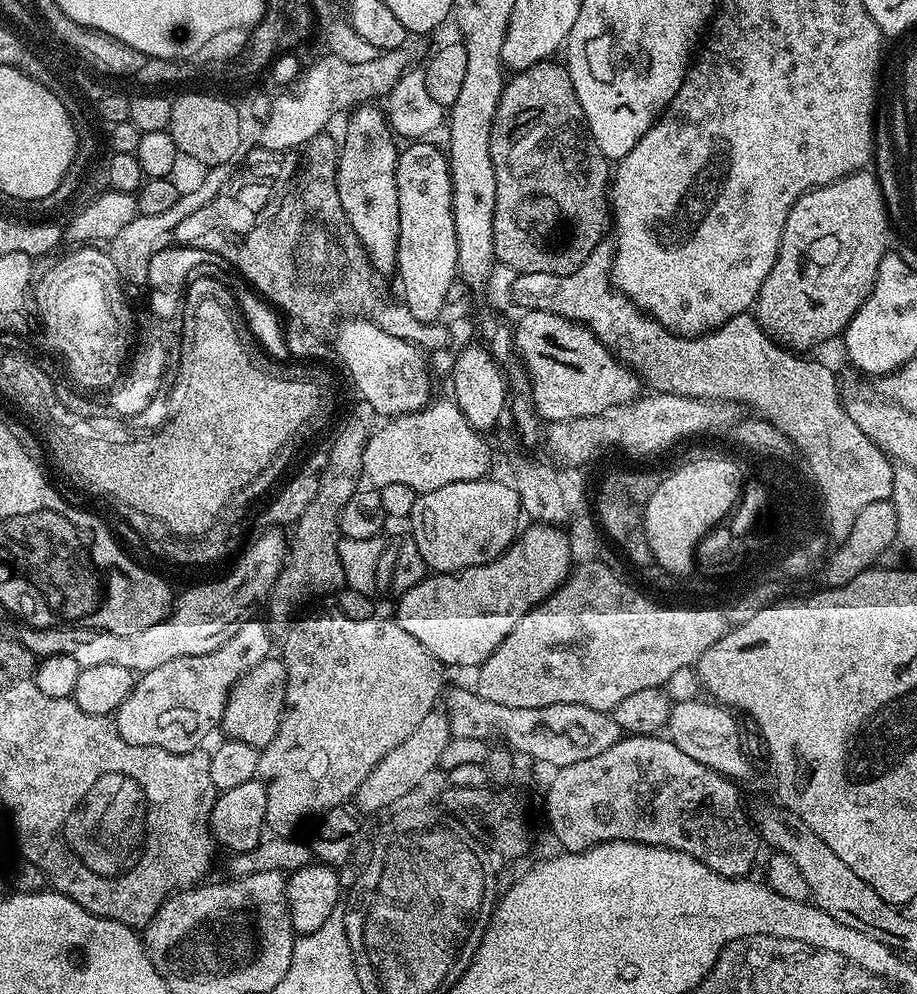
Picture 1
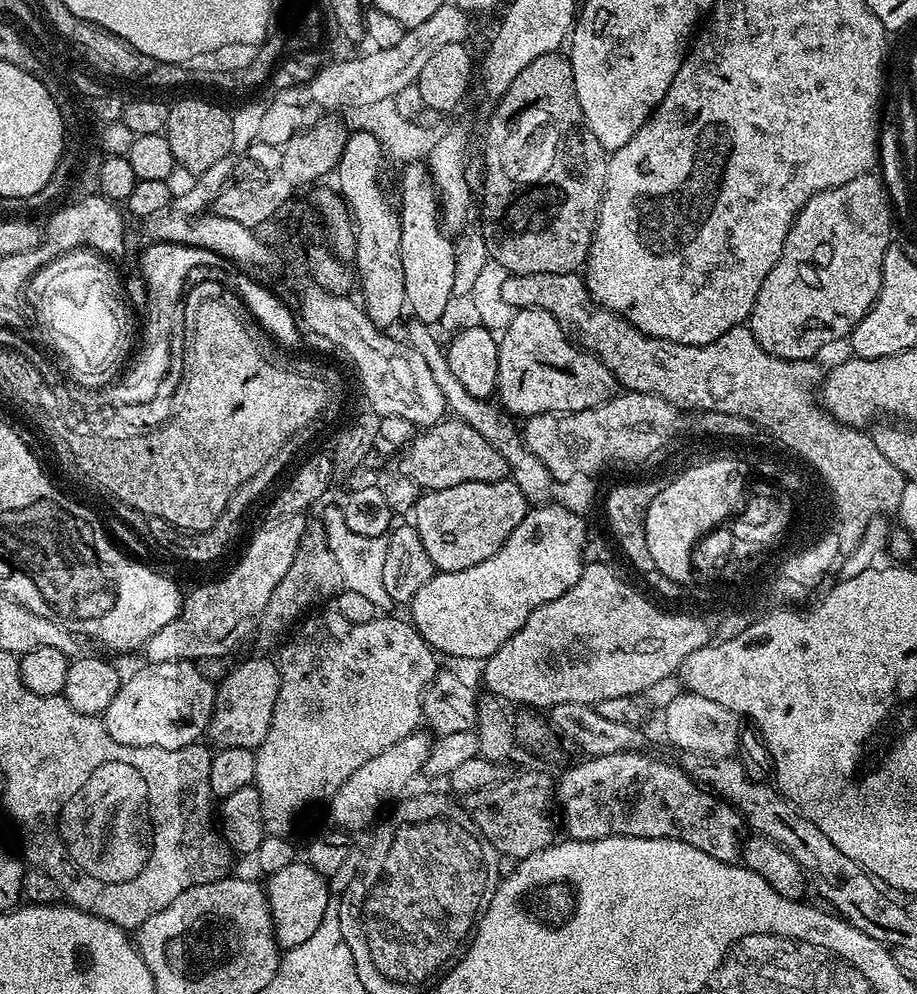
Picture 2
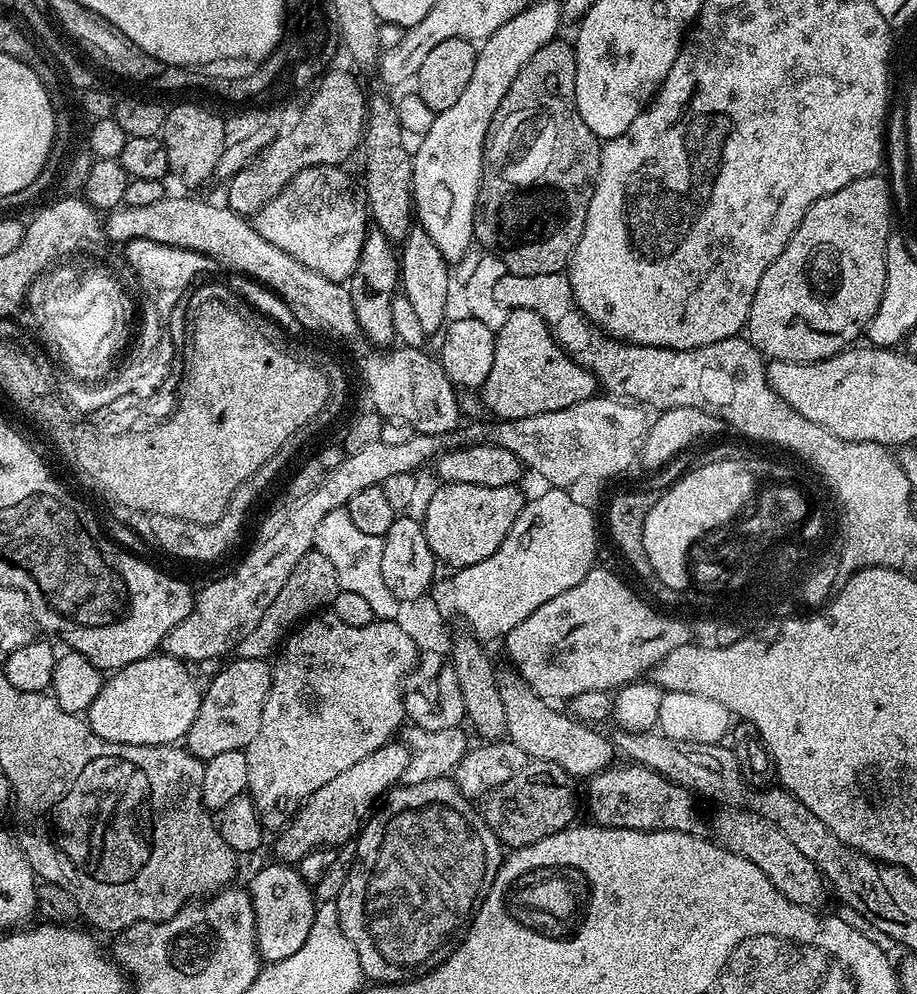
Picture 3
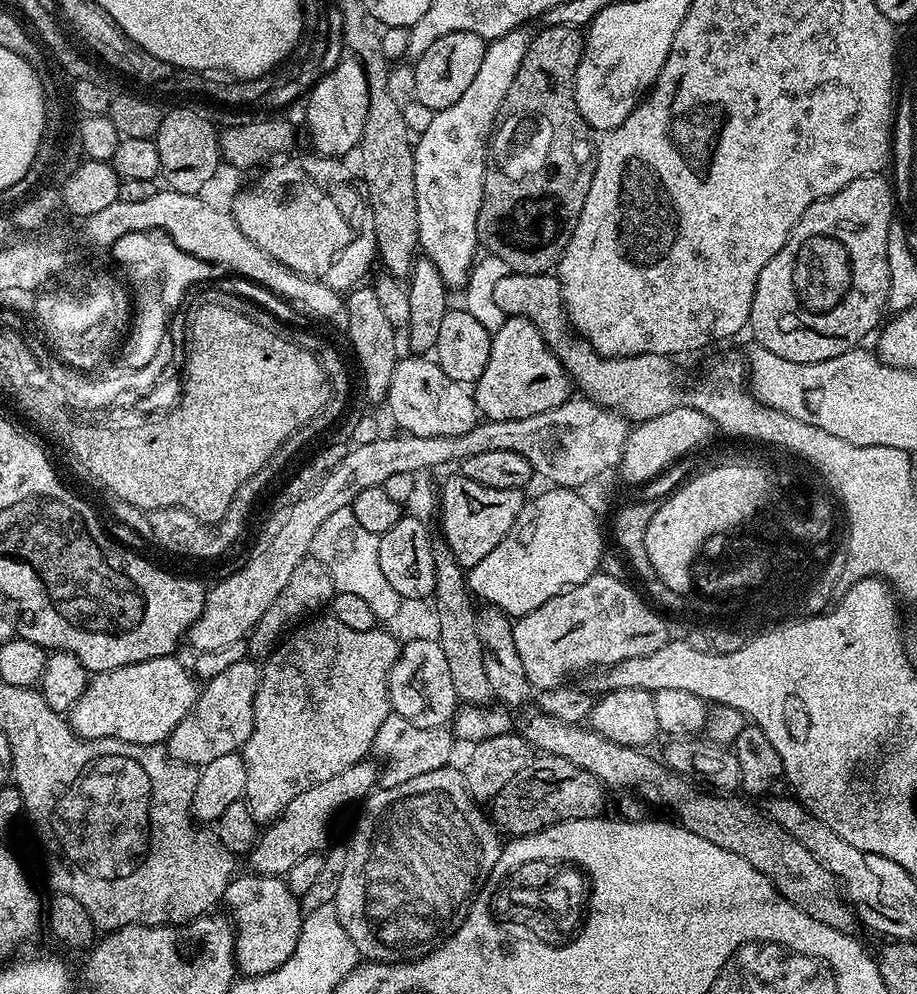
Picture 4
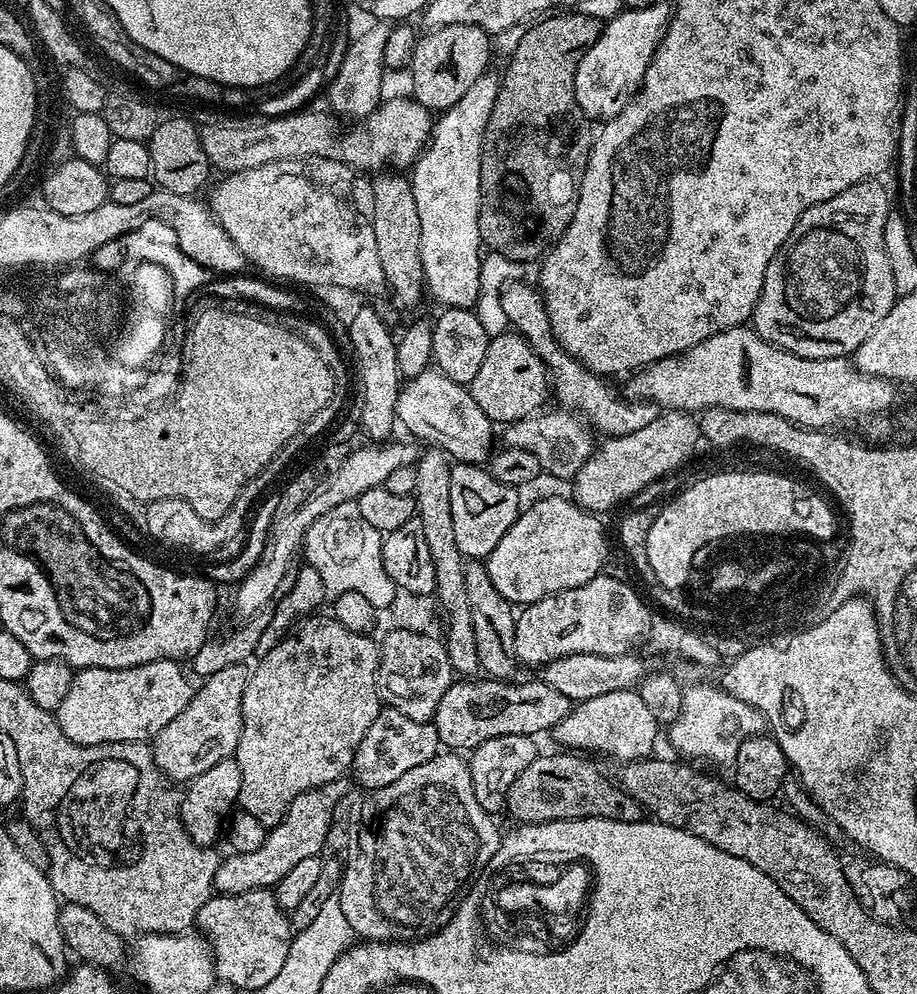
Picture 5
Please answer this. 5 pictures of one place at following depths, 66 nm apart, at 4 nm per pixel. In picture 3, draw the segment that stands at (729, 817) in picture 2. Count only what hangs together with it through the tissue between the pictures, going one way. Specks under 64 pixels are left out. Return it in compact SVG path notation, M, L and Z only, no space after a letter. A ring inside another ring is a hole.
M620 762L603 772L587 777L588 812L591 823L602 828L626 830L670 830L671 832L703 833L704 820L696 809L697 797L680 784L650 770L645 764Z

